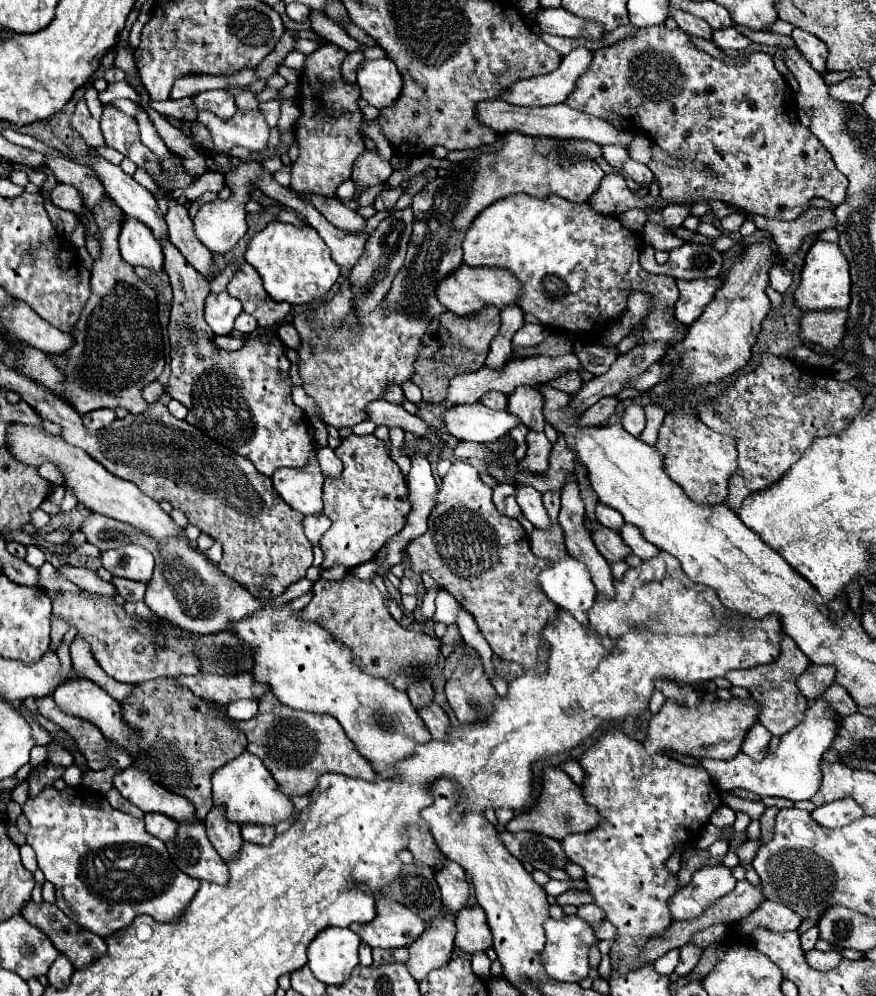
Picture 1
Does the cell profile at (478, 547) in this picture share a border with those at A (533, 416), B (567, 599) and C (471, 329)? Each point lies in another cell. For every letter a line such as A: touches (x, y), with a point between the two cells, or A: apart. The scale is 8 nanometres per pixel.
A: apart
B: touches (542, 587)
C: apart

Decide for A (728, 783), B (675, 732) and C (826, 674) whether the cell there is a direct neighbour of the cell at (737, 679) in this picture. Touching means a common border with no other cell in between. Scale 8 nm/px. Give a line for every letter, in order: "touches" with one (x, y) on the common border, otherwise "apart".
A: touches (797, 724)
B: touches (758, 704)
C: touches (798, 687)

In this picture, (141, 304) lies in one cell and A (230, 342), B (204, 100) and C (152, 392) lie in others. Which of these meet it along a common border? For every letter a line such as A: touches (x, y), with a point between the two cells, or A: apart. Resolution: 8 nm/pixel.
A: apart
B: apart
C: touches (143, 388)

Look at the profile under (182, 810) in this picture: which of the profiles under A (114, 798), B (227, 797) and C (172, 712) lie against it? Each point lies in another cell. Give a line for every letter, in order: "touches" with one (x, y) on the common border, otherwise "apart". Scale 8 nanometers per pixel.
A: touches (129, 800)
B: apart
C: touches (168, 789)

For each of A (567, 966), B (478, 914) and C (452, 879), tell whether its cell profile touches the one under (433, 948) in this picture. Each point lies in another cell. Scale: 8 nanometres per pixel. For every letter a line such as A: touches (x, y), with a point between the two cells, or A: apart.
A: apart
B: touches (455, 931)
C: touches (449, 912)

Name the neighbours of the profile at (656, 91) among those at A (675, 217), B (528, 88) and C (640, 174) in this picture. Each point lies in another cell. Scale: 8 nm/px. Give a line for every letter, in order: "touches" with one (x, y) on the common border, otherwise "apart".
A: touches (680, 203)
B: touches (579, 76)
C: touches (651, 171)

